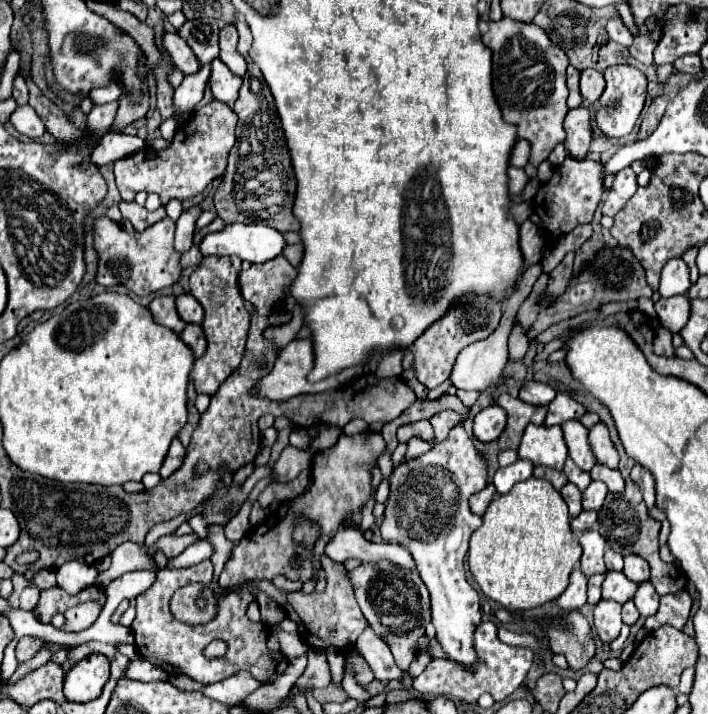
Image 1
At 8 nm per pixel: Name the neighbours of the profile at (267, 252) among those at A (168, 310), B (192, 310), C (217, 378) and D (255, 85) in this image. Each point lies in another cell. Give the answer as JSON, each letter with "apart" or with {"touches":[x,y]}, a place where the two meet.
{"A":"apart","B":"apart","C":{"touches":[216,255]},"D":{"touches":[256,223]}}

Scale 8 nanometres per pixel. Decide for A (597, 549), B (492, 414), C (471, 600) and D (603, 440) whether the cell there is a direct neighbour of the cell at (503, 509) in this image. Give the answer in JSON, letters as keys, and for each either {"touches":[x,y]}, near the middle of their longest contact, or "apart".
{"A":{"touches":[581,550]},"B":"apart","C":{"touches":[472,533]},"D":"apart"}

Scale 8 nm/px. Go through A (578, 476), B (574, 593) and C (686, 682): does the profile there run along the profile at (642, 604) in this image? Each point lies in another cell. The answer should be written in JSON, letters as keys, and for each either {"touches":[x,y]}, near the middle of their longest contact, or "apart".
{"A":"apart","B":"apart","C":"apart"}

